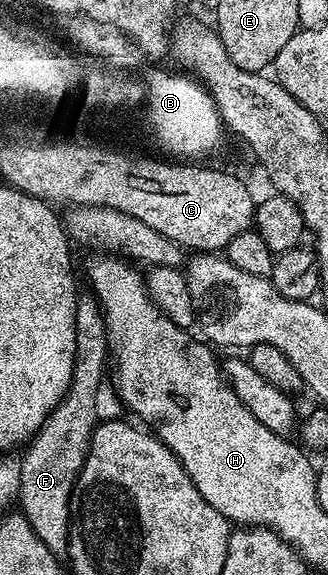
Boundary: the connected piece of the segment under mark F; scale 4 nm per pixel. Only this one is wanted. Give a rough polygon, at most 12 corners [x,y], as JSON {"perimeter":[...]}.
{"perimeter":[[97,299],[76,305],[70,388],[25,448],[17,502],[59,557],[100,422],[107,370]]}

